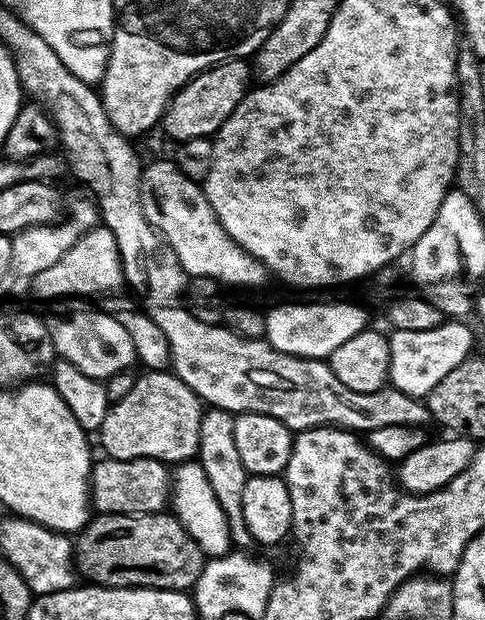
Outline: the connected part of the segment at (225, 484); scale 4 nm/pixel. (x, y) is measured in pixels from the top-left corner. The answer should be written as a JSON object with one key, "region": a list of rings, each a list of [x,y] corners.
{"region":[[[211,407],[204,409],[200,424],[200,451],[198,460],[206,471],[206,479],[210,479],[210,487],[214,489],[214,499],[222,507],[228,520],[228,529],[232,532],[232,544],[236,547],[248,547],[253,544],[250,531],[242,515],[242,487],[249,479],[249,474],[242,467],[242,459],[238,459],[238,446],[234,444],[233,414],[224,409]]]}

